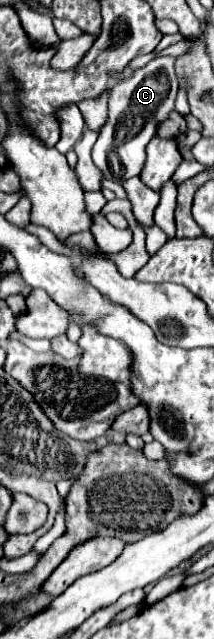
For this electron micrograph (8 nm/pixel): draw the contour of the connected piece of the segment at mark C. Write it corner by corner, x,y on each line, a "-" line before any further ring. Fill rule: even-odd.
157,57
149,61
143,69
137,69
131,79
115,83
109,99
109,119
101,127
99,139
93,145
91,155
95,165
109,165
111,159
123,157
125,153
125,169
101,169
105,179
123,183
141,171
145,159
145,145
155,135
157,123
167,119
167,115
173,111
175,97
177,97
175,57

